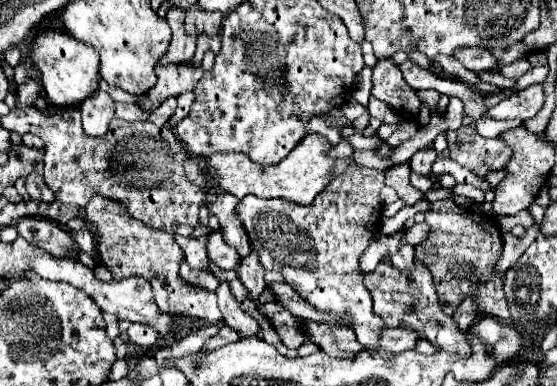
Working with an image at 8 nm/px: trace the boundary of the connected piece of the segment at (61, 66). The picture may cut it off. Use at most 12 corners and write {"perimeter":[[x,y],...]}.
{"perimeter":[[63,32],[31,60],[47,100],[79,108],[99,88],[99,56]]}

